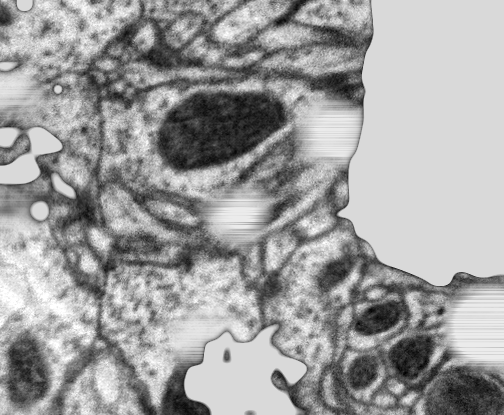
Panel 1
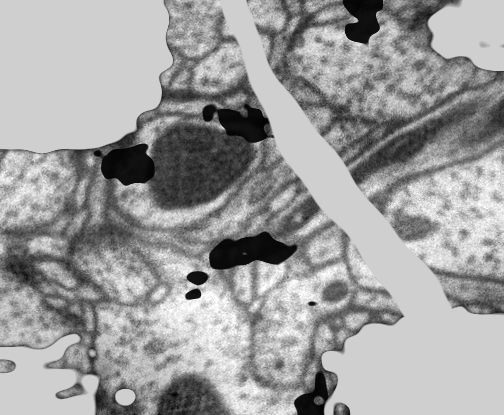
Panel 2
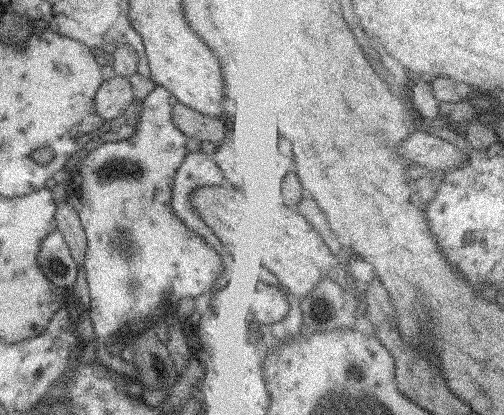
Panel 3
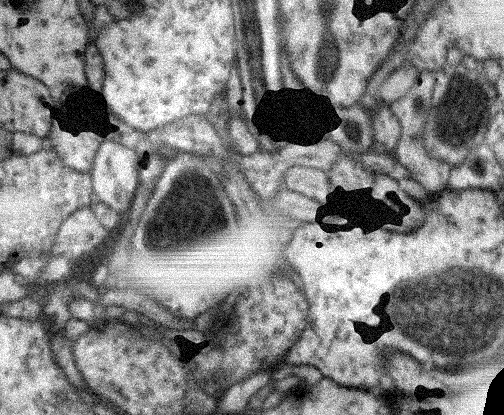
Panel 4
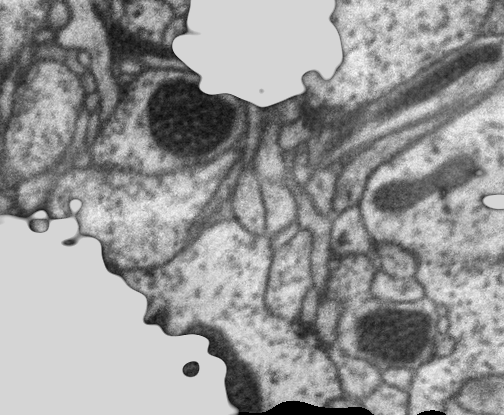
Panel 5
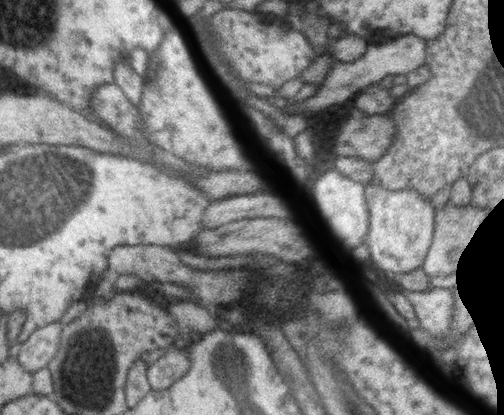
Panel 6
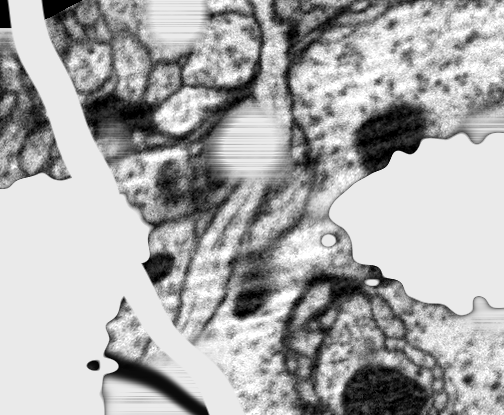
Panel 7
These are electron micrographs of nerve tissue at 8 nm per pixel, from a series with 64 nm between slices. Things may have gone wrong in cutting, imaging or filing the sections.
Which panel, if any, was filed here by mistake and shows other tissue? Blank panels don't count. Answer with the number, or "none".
3

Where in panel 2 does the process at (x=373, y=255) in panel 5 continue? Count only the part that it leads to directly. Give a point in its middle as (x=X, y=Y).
(x=285, y=326)

